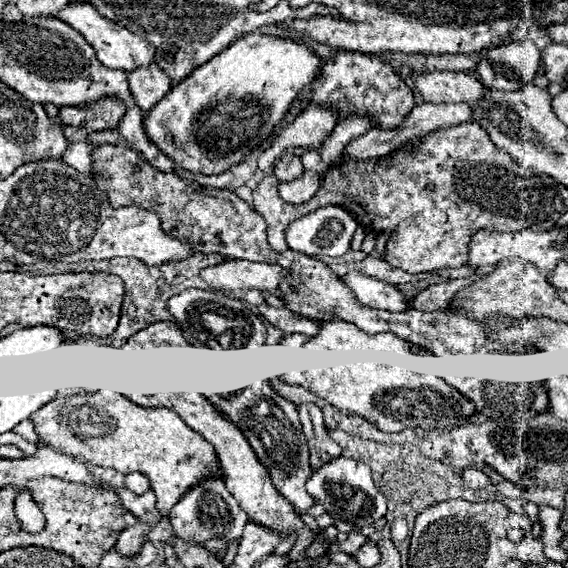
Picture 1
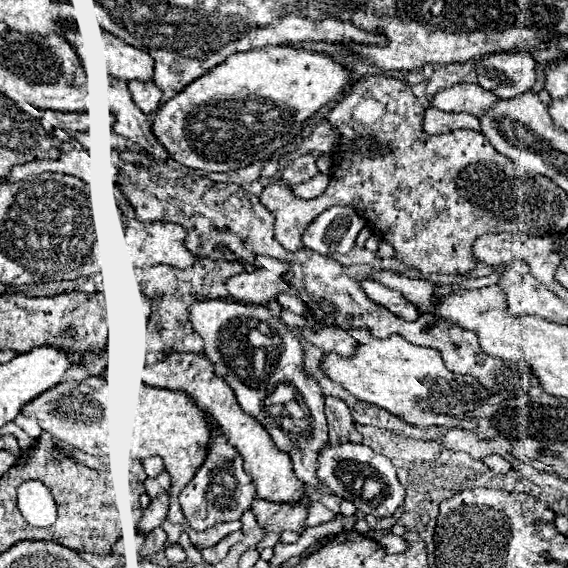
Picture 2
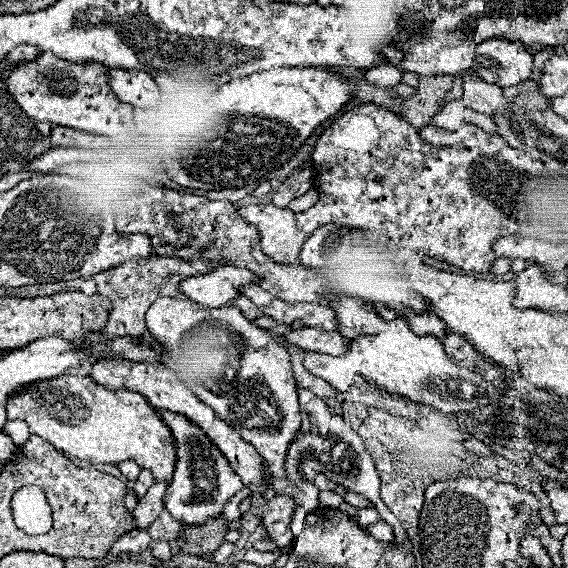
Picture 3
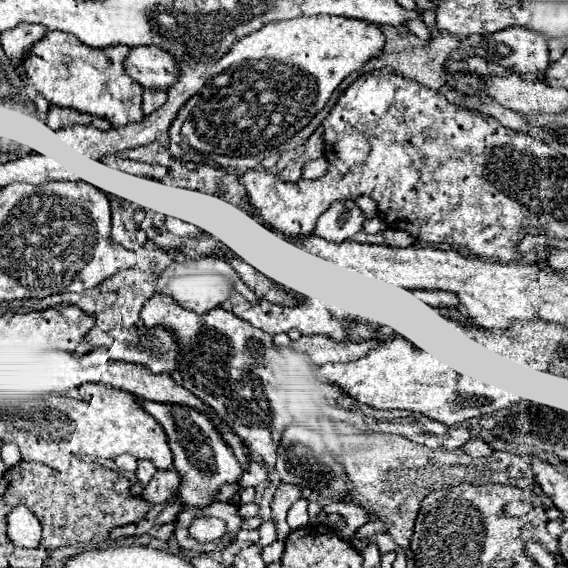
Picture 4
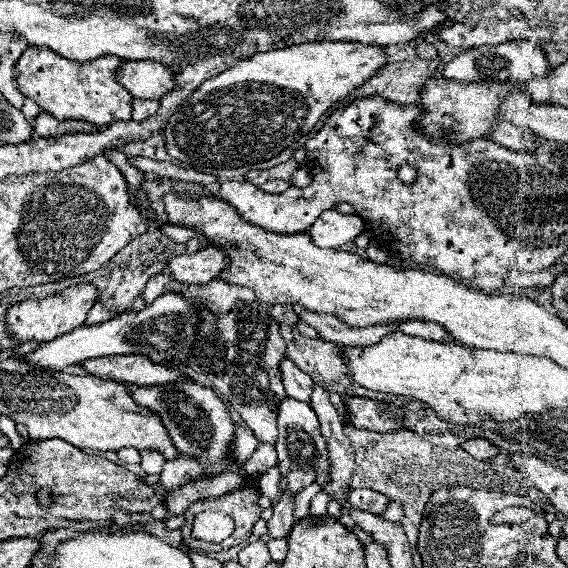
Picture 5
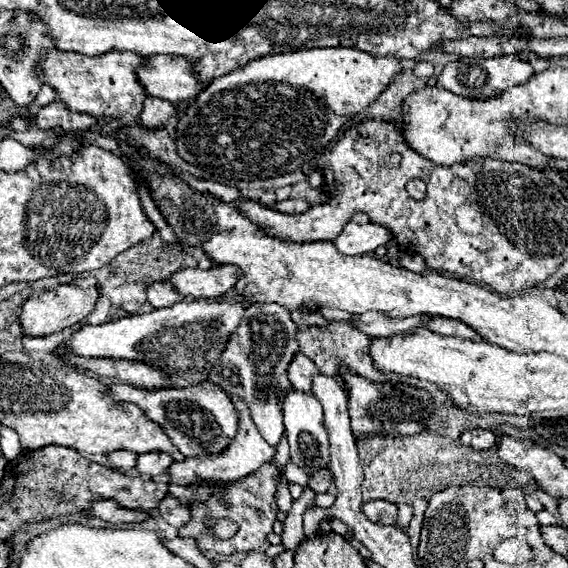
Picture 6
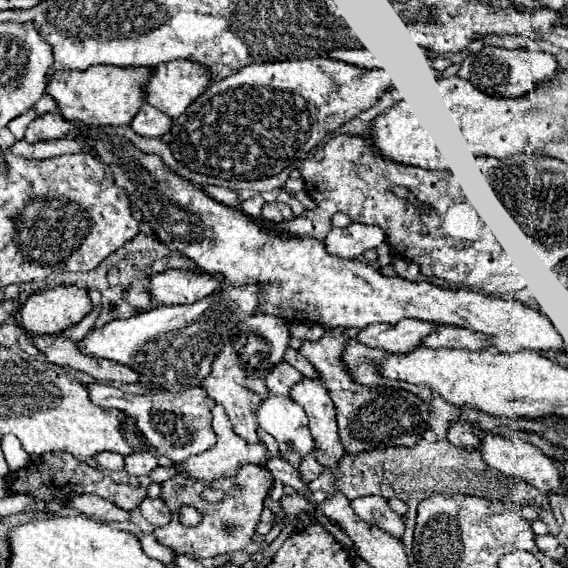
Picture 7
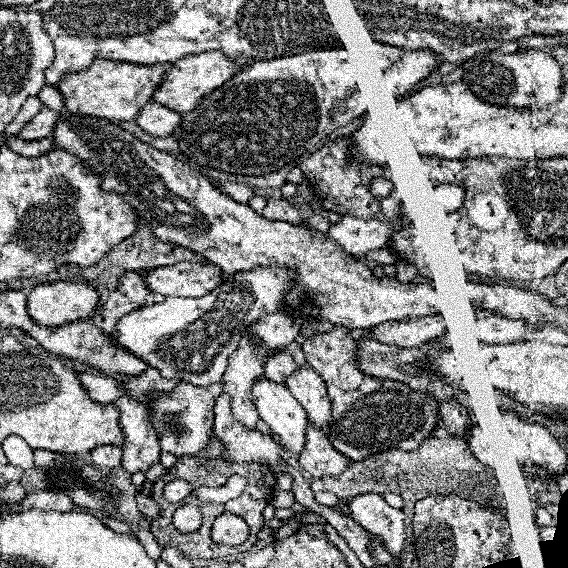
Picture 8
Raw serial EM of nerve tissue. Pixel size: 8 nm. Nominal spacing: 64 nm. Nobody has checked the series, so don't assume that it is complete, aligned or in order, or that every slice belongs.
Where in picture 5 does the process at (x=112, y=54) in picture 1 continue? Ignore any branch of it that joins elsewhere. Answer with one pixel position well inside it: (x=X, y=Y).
(x=145, y=80)

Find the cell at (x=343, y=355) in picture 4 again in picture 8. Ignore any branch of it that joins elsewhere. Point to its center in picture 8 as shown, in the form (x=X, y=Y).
(x=412, y=332)

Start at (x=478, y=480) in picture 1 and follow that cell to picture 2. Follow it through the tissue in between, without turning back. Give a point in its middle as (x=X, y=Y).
(x=496, y=463)

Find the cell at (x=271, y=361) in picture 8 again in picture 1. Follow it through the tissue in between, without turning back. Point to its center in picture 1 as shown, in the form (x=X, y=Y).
(x=311, y=418)

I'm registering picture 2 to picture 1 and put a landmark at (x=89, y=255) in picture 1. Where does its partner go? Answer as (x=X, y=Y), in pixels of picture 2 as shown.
(x=85, y=270)

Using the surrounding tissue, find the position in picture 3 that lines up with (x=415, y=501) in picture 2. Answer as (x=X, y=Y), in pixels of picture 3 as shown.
(x=397, y=485)

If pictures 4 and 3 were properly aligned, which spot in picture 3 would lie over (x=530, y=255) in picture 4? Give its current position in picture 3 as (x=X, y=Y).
(x=516, y=271)

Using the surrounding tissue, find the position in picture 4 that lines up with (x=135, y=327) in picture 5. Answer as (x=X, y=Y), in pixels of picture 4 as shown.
(x=132, y=337)

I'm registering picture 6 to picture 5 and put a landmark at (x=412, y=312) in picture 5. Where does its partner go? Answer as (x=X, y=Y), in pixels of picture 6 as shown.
(x=427, y=307)

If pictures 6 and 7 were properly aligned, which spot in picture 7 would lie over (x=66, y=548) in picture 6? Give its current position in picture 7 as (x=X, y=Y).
(x=64, y=549)

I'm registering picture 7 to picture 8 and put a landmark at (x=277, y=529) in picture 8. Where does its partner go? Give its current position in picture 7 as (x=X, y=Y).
(x=280, y=529)

